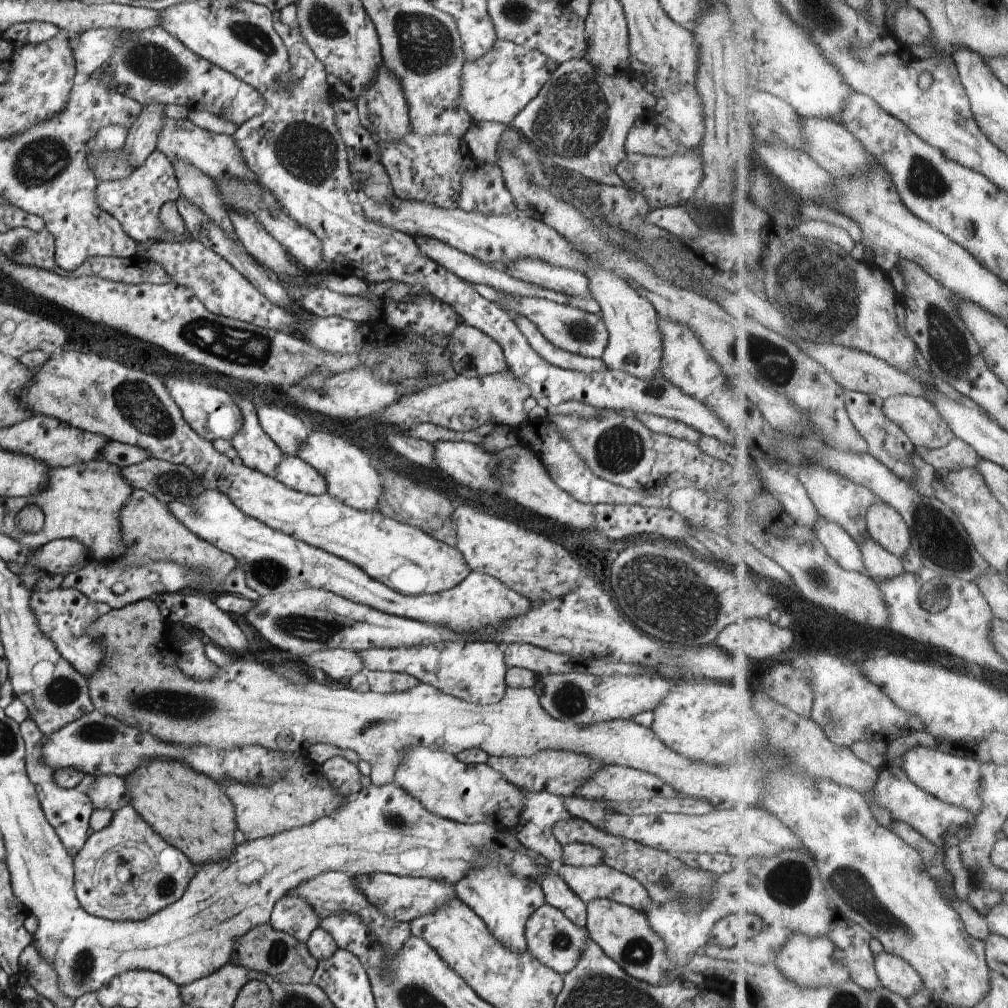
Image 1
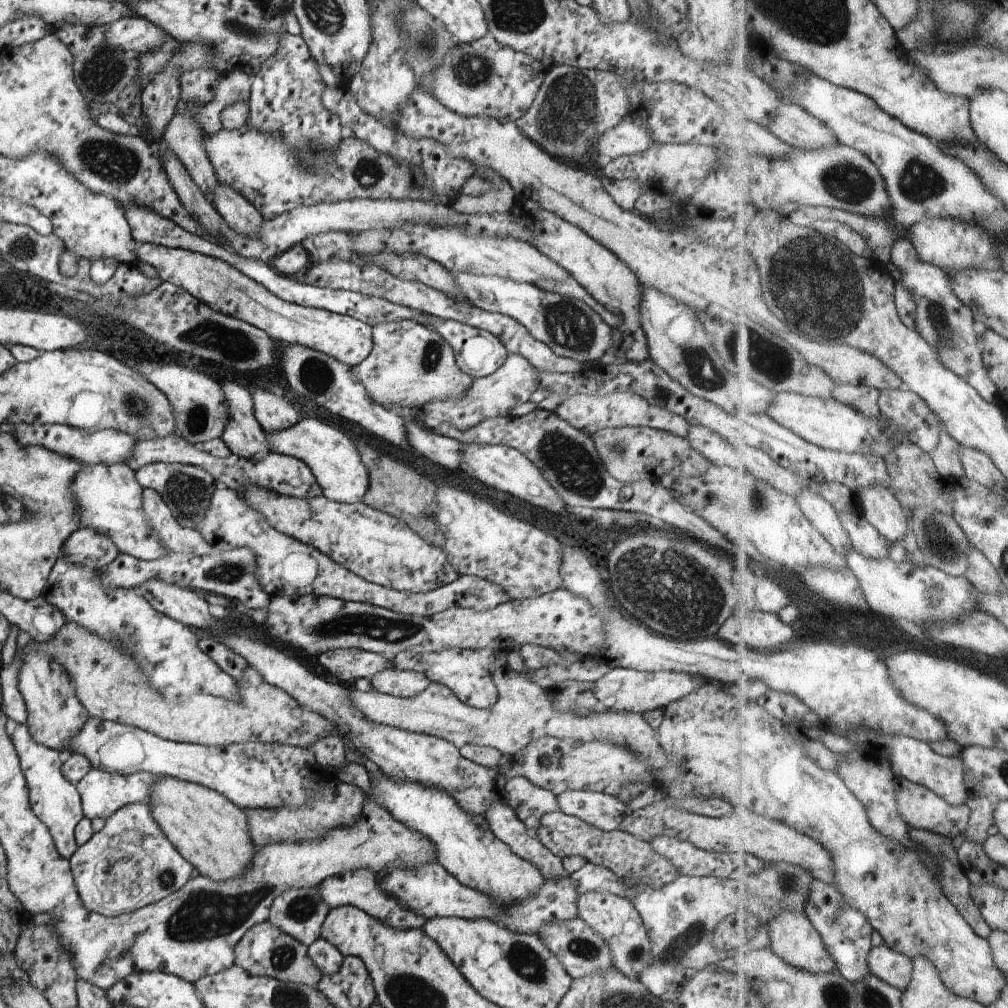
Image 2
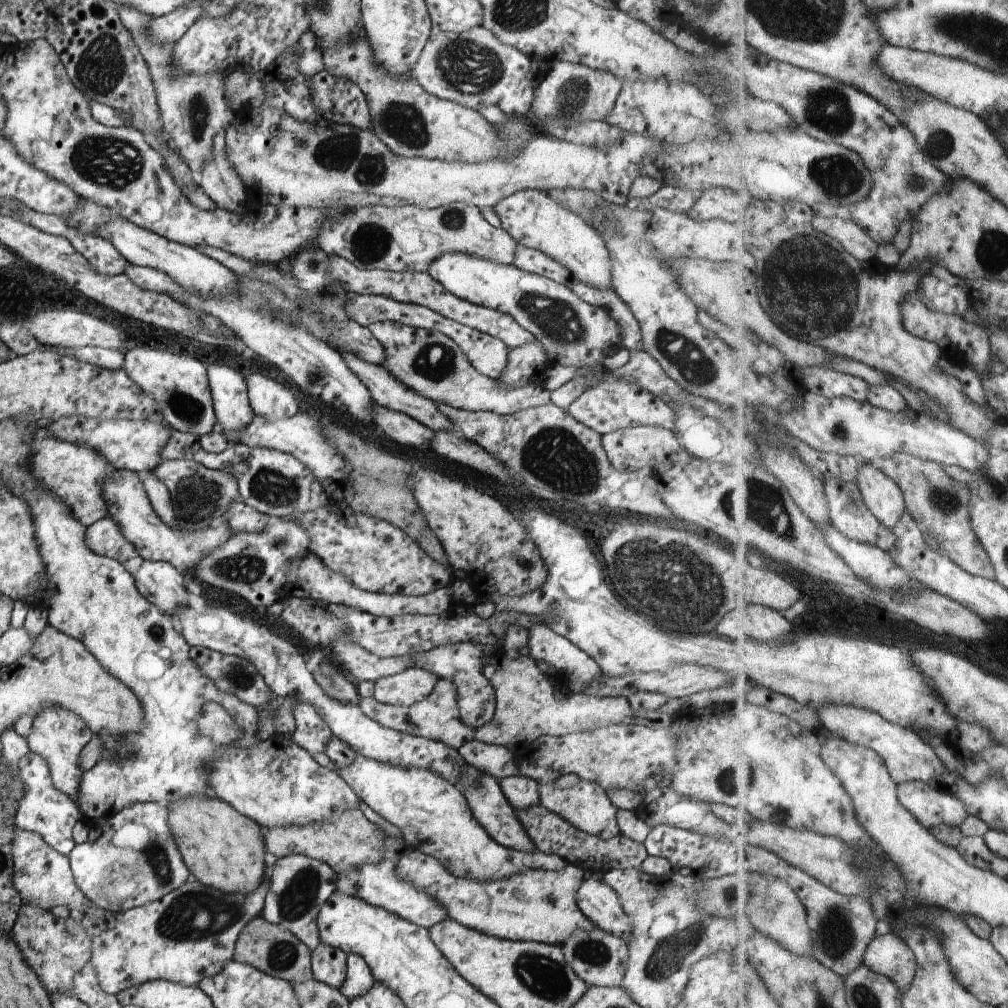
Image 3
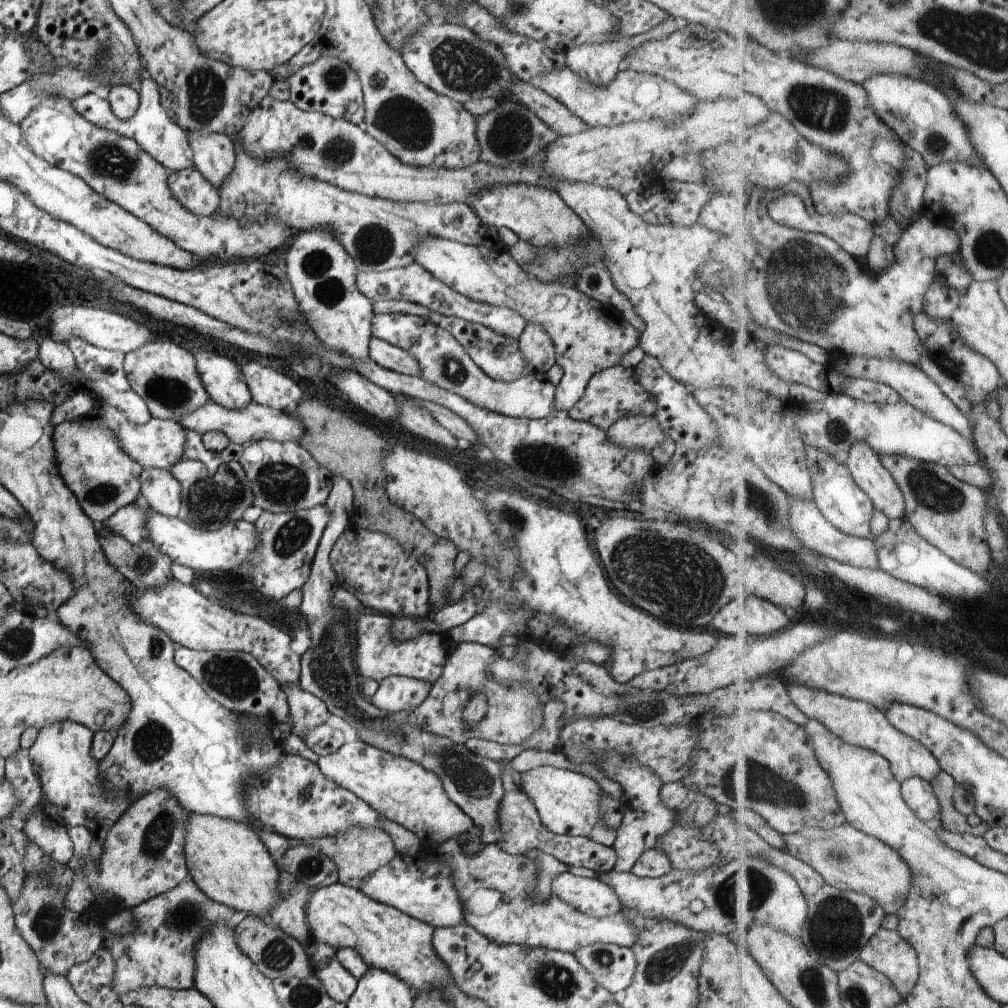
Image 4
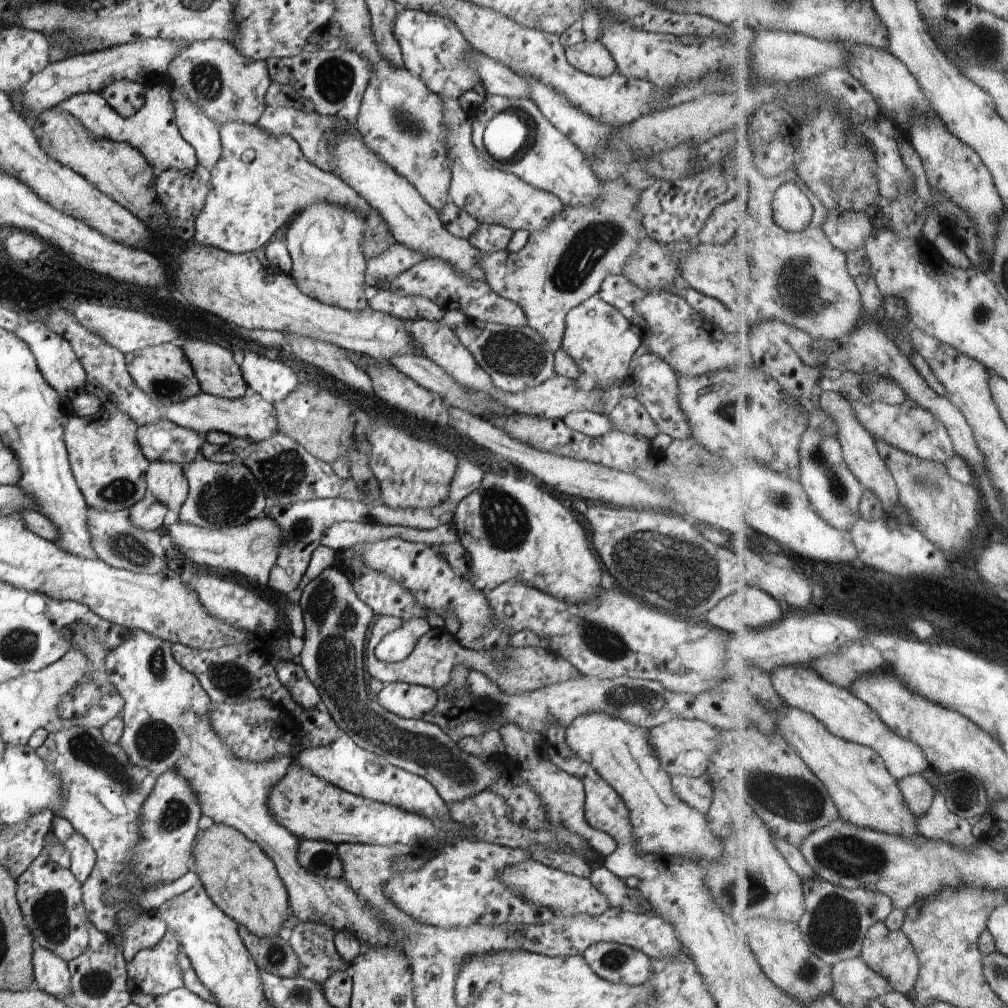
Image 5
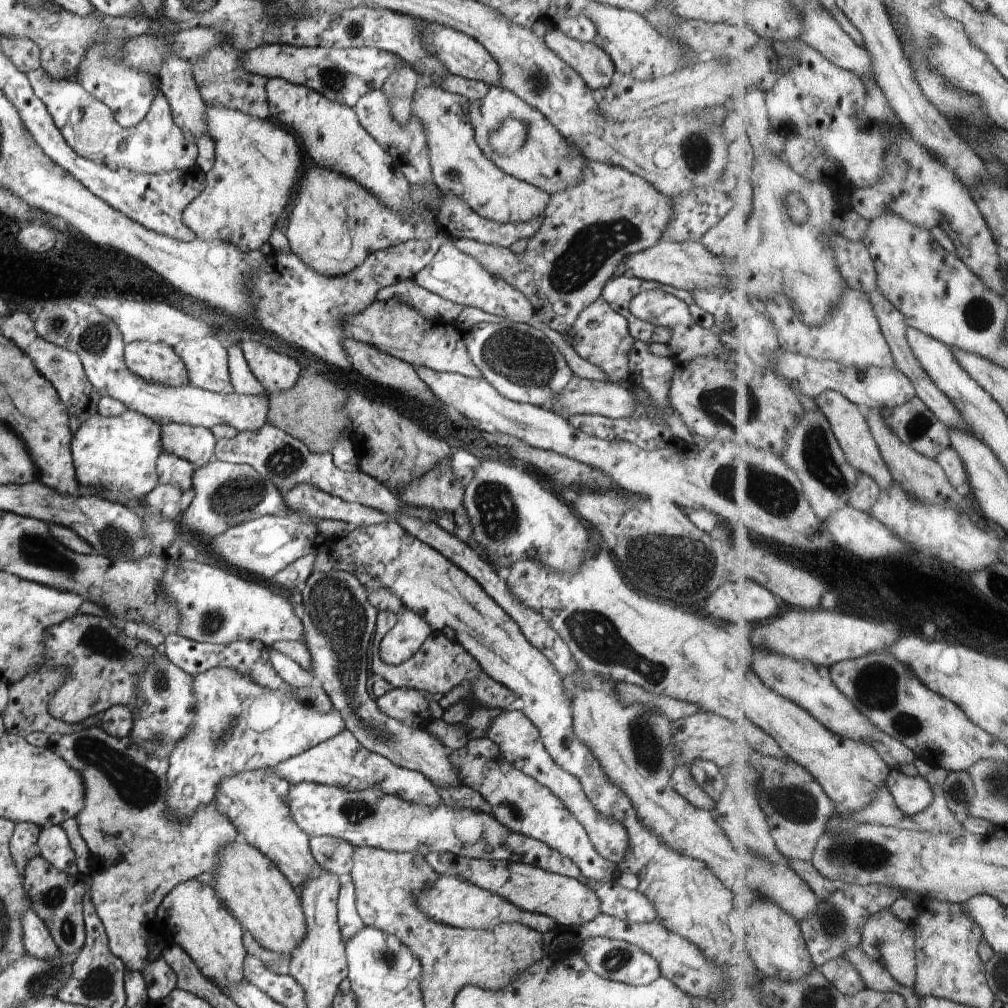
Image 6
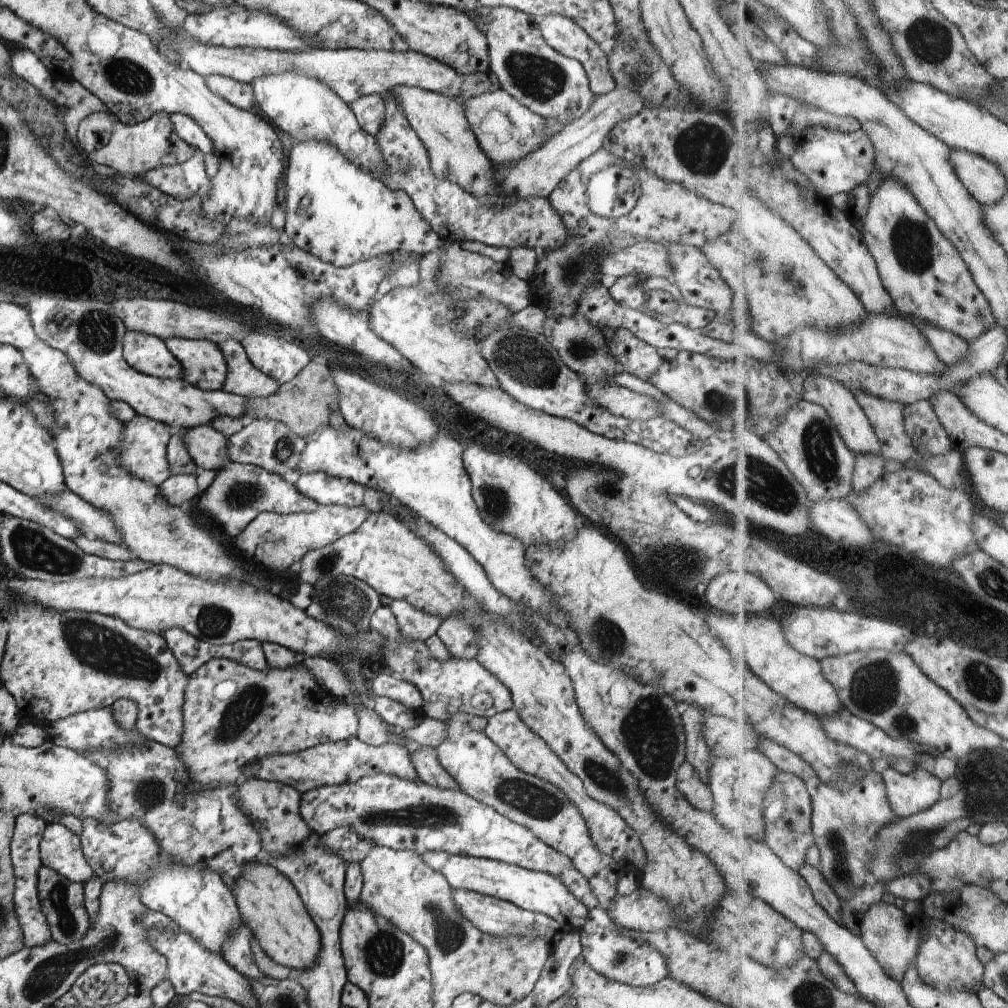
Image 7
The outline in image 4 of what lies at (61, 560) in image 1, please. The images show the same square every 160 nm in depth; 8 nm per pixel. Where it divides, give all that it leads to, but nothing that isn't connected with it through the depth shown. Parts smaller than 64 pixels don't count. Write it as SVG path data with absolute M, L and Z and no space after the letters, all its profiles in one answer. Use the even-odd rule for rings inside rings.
M136 503L129 504L111 514L107 520L99 524L100 529L123 536L129 544L135 546L145 539L145 510Z

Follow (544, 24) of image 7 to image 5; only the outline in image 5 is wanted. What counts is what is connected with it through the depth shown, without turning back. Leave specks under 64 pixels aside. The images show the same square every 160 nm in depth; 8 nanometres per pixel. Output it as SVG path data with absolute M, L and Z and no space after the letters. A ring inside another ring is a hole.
M581 40L566 46L564 57L571 66L594 77L608 77L616 70L609 51L598 40Z

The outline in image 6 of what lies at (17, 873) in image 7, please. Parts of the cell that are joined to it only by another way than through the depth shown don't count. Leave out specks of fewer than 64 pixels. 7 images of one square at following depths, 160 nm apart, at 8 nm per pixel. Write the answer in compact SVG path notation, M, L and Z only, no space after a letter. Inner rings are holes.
M14 823L8 851L19 872L31 857L37 855L35 844L38 834L39 826L33 823ZM29 900L26 901L26 909L21 915L22 942L25 954L50 961L58 956L58 948L45 928L43 921L30 908Z

